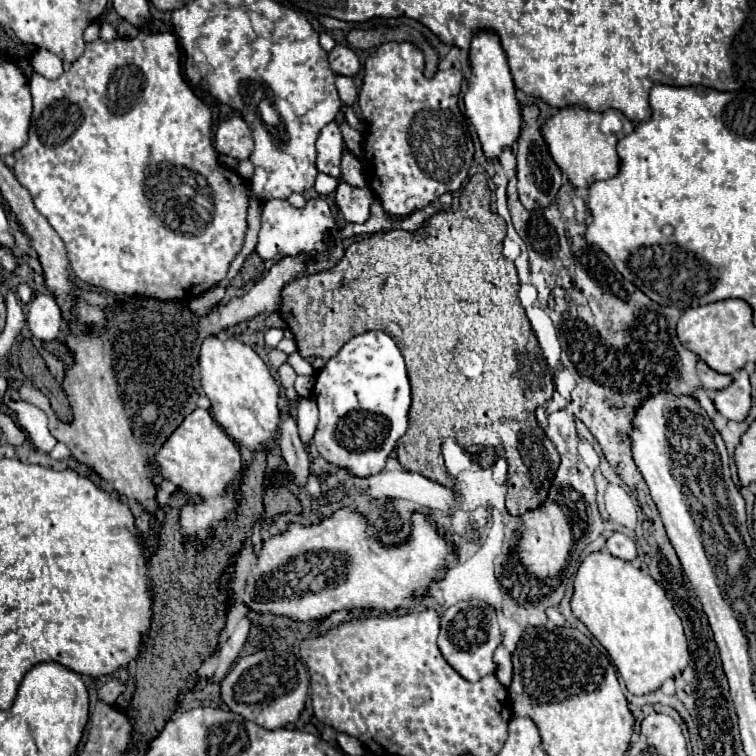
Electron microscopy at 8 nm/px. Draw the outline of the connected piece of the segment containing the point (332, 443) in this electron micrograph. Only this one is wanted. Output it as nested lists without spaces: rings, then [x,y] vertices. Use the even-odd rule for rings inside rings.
[[[364,332],[350,338],[340,352],[326,362],[322,370],[316,372],[316,384],[312,388],[318,404],[318,428],[314,434],[314,444],[320,456],[332,466],[352,472],[354,476],[372,476],[384,468],[386,458],[396,448],[398,438],[408,430],[408,410],[410,410],[410,380],[406,374],[404,358],[396,342],[386,332]]]

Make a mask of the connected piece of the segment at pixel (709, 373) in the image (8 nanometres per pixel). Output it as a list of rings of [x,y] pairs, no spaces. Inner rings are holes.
[[[698,362],[698,378],[702,382],[702,386],[706,390],[720,390],[720,388],[726,388],[734,378],[732,376],[724,376],[724,374],[718,374],[716,370],[712,370],[706,362]]]

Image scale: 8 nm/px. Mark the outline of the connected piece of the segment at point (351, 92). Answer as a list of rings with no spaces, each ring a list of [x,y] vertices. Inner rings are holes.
[[[334,74],[334,80],[336,80],[336,90],[340,94],[340,100],[344,104],[352,104],[356,100],[356,96],[358,96],[354,80],[350,76],[342,76],[342,74]]]

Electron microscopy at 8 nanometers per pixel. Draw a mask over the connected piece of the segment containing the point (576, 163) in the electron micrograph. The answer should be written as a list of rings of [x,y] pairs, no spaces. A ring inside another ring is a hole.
[[[568,106],[544,124],[544,140],[548,140],[548,150],[552,152],[556,164],[560,164],[560,168],[568,174],[570,184],[576,188],[588,188],[594,182],[612,178],[620,172],[620,156],[616,152],[620,134],[602,134],[600,120],[602,112]]]

